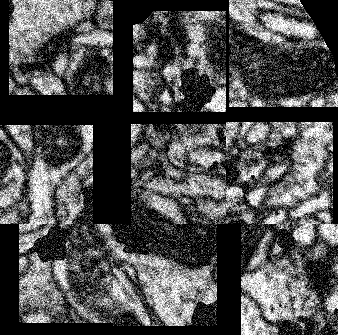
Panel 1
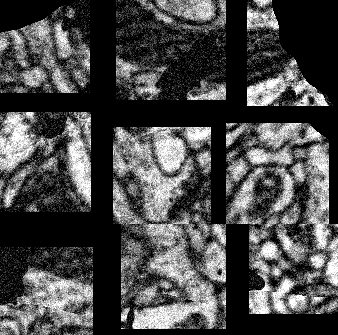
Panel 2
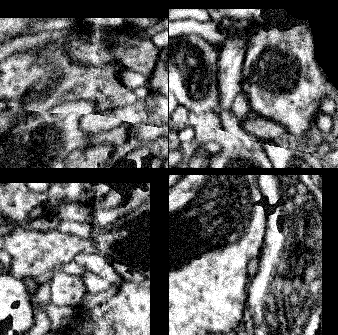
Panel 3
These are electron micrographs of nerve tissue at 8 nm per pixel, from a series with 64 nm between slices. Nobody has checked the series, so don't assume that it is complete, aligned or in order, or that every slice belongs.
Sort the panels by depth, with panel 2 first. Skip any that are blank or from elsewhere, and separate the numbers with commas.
2, 1, 3

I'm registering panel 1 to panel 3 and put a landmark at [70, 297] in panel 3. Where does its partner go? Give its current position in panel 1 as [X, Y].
[335, 230]

